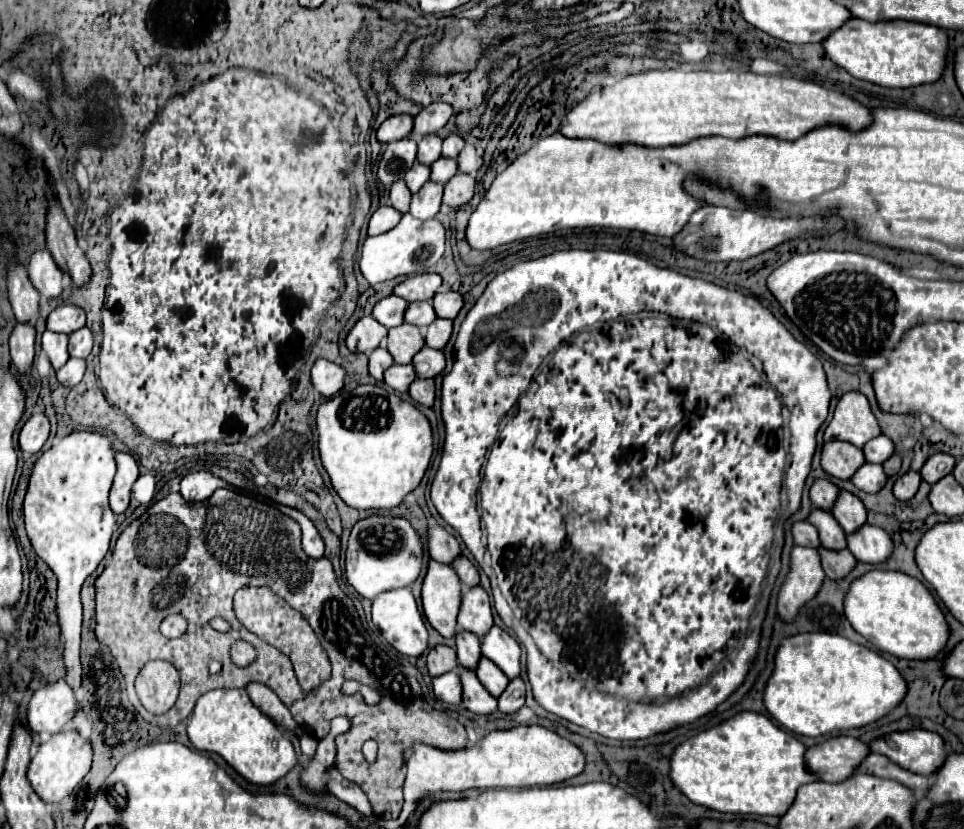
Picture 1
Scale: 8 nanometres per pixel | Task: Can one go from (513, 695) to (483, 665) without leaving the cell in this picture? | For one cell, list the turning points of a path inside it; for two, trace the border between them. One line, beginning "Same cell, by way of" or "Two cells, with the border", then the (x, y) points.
Two cells, with the border (497, 699), (498, 696), (500, 696), (500, 694), (504, 692), (505, 687), (508, 685), (509, 679)

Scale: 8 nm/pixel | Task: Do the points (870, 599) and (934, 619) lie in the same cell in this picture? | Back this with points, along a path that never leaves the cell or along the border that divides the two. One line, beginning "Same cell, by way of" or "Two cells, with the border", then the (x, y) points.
Same cell, by way of (876, 608), (905, 615)

